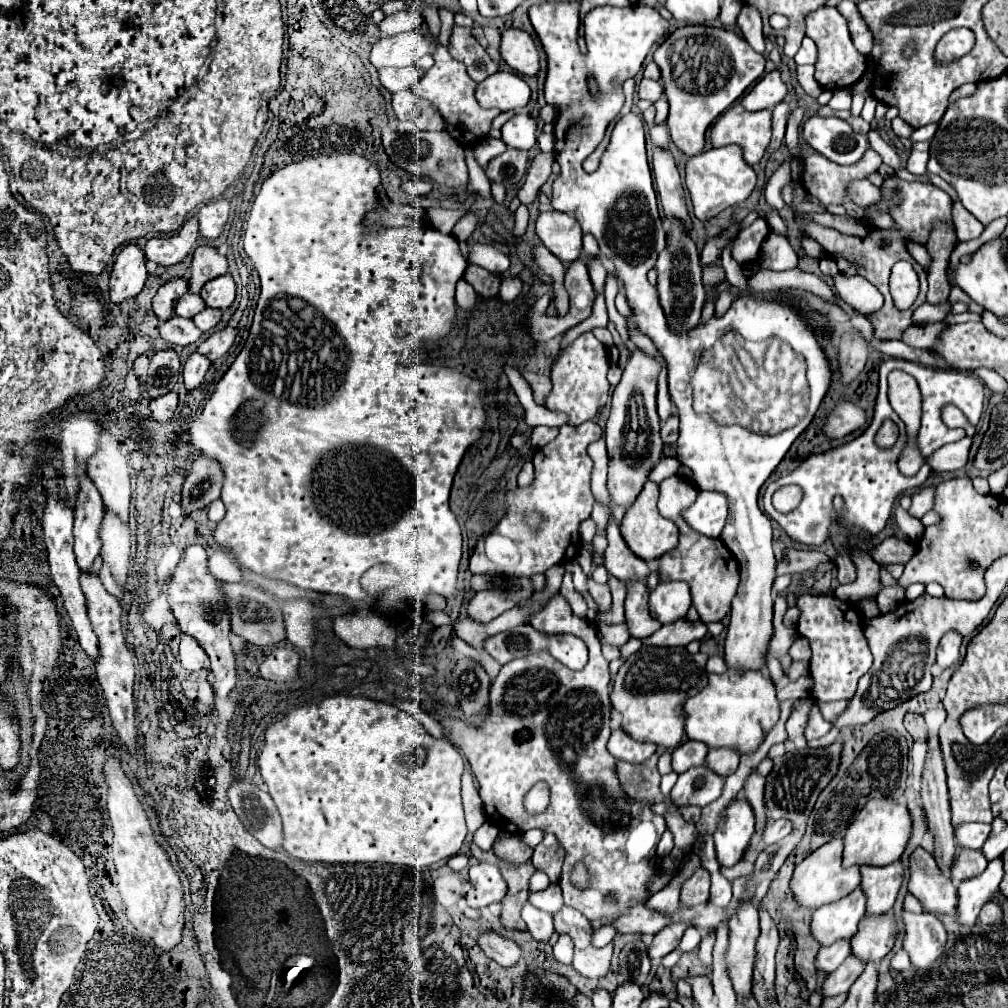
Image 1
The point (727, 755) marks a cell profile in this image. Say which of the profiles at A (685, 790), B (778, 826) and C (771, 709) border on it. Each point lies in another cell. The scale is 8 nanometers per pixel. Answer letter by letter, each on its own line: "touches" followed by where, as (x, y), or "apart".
A: touches (714, 771)
B: apart
C: touches (727, 747)

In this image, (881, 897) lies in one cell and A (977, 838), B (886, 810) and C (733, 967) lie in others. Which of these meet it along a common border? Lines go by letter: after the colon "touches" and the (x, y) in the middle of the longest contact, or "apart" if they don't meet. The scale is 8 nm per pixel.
A: apart
B: touches (879, 865)
C: apart

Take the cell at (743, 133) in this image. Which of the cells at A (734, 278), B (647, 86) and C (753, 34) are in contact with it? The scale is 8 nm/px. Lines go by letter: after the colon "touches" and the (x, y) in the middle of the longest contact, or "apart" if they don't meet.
A: apart
B: apart
C: apart

